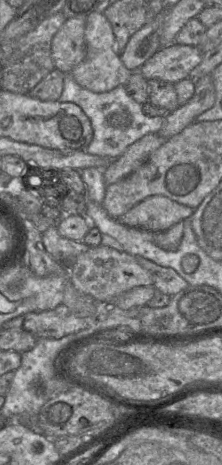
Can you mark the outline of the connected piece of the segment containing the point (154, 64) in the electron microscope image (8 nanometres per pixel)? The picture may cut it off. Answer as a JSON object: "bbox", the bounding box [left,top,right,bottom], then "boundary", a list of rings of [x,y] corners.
{"bbox":[138,43,203,84],"boundary":[[[172,43],[162,47],[138,72],[148,81],[157,79],[175,84],[190,77],[200,64],[203,53],[198,46]]]}

